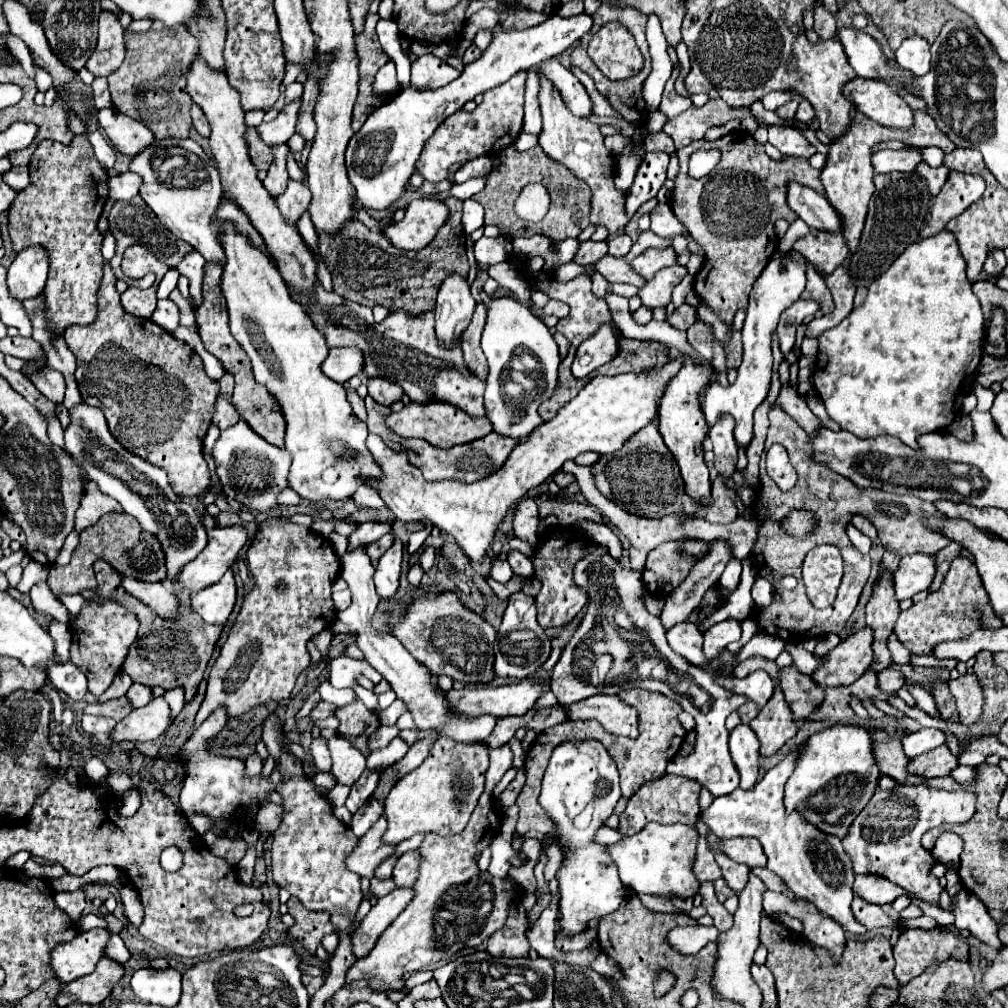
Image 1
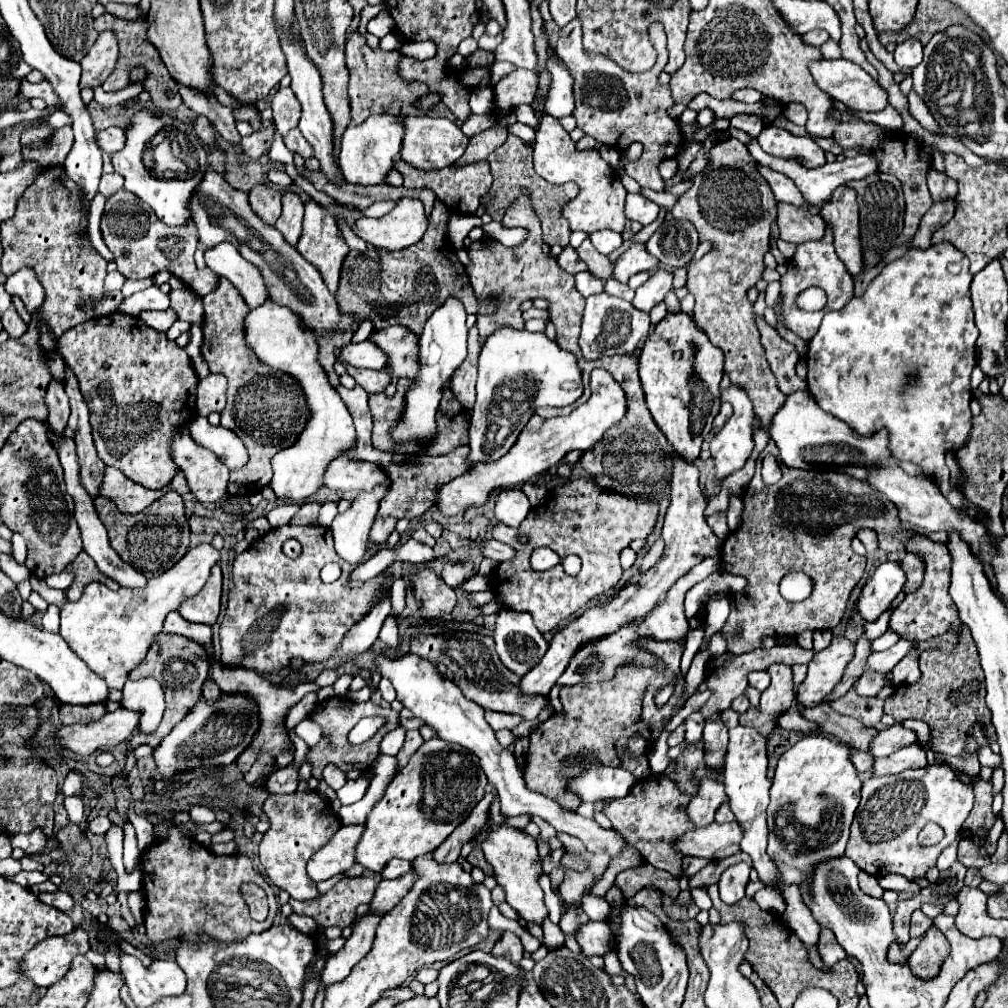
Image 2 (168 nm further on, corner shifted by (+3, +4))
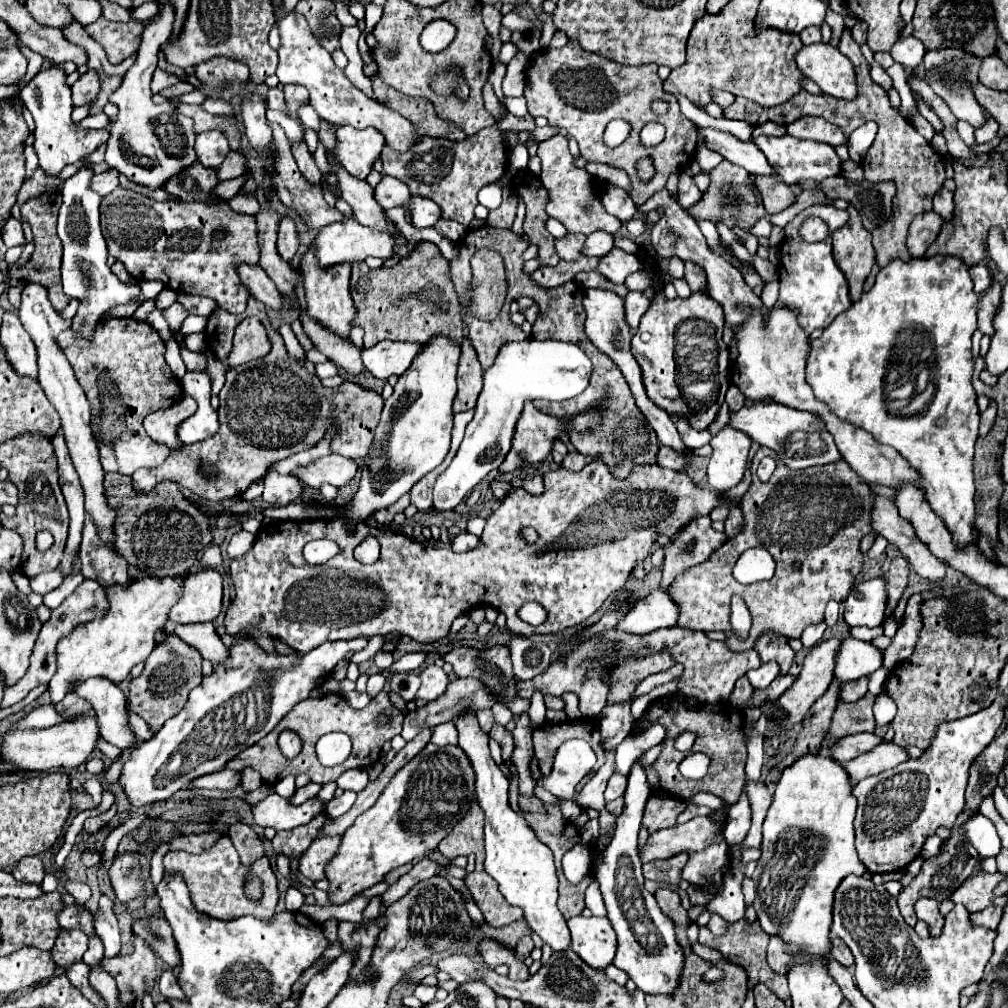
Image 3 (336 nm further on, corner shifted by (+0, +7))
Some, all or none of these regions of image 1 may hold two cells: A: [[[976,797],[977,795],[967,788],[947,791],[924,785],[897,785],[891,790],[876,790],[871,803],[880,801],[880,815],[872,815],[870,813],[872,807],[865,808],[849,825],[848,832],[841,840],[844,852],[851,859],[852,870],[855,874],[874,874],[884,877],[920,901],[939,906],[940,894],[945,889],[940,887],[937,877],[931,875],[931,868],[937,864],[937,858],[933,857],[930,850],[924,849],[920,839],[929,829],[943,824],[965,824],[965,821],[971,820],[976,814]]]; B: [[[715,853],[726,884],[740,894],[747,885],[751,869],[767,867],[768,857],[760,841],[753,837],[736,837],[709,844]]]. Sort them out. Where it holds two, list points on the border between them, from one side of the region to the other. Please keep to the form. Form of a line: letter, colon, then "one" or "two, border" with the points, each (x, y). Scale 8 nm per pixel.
A: one
B: two, border (714, 852), (718, 849), (737, 862), (747, 864), (751, 868)

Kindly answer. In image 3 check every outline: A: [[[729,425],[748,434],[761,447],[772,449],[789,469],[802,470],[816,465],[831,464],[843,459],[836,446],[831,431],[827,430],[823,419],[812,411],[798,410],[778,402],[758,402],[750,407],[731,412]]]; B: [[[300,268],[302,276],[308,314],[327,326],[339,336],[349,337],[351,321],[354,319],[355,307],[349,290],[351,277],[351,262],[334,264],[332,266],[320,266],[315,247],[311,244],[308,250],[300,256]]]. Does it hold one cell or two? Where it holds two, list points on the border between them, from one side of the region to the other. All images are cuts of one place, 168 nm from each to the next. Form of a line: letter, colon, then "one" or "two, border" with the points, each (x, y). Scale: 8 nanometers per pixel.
A: one
B: one

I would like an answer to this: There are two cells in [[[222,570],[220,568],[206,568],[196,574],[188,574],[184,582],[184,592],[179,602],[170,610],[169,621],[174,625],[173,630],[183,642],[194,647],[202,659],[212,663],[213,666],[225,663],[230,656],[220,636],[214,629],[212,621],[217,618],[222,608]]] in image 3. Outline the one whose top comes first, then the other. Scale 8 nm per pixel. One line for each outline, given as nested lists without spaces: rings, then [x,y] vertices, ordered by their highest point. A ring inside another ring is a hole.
[[[220,568],[188,574],[180,601],[170,610],[170,624],[187,625],[216,619],[222,608],[222,578]]]
[[[212,621],[173,626],[176,636],[194,647],[202,656],[202,659],[216,666],[228,661],[230,649],[223,644],[221,637],[218,636],[214,628]]]

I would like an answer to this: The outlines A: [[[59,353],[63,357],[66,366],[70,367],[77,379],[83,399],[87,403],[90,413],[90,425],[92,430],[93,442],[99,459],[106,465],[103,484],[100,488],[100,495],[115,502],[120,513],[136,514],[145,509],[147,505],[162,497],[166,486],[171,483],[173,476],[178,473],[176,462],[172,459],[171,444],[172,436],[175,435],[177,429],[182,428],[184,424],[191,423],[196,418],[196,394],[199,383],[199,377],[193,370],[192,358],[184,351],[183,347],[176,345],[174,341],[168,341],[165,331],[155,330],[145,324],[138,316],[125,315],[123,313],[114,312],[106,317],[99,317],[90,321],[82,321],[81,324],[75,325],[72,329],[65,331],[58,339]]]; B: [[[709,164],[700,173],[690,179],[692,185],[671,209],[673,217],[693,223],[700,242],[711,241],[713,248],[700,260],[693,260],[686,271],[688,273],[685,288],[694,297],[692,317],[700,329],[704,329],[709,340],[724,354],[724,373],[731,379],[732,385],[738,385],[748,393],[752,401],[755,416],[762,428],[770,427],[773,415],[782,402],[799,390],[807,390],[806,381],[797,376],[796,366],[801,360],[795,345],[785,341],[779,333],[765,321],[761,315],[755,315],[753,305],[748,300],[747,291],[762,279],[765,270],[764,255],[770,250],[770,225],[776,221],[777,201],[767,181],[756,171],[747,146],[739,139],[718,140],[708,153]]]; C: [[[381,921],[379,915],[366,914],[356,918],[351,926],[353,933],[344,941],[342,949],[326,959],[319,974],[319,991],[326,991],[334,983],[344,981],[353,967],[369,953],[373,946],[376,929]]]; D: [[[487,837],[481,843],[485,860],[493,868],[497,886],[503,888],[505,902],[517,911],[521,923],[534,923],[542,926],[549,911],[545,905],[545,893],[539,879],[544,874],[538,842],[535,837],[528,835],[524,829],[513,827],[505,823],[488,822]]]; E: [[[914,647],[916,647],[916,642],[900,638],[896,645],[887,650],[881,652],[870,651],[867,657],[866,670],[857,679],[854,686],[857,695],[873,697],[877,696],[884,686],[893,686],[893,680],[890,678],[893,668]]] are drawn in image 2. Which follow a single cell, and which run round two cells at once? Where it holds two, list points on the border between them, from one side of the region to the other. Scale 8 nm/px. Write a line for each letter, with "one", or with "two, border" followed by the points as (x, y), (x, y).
A: two, border (106, 468), (108, 466), (117, 468), (126, 477), (142, 484), (146, 488), (164, 490)
B: two, border (754, 314), (754, 323), (768, 367), (776, 378), (777, 387), (786, 395)
C: one
D: one
E: two, border (866, 670), (869, 669), (880, 673), (885, 678), (885, 685)

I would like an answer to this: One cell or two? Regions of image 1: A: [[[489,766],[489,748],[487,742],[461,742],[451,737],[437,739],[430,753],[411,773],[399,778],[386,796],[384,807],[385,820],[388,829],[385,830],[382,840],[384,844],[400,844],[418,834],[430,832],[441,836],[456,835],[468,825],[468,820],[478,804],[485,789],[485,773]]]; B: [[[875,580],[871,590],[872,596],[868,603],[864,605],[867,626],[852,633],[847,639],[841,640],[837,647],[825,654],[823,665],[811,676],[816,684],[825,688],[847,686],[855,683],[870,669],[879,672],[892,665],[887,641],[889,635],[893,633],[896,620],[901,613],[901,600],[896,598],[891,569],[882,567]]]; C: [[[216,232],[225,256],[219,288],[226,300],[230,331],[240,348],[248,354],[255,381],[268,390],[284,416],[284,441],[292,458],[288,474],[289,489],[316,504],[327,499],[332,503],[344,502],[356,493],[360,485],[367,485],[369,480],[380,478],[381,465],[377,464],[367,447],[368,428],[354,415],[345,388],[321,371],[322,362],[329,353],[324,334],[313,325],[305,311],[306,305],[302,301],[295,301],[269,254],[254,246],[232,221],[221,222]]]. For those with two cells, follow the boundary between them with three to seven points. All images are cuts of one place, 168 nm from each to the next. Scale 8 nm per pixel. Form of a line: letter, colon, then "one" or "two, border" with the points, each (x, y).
A: one
B: two, border (866, 626), (872, 630), (872, 651), (875, 655), (870, 668)
C: one

